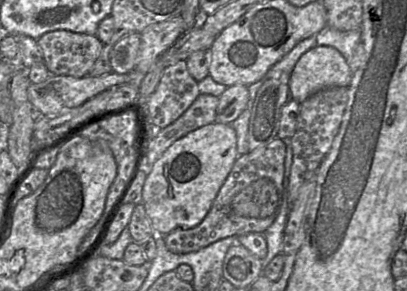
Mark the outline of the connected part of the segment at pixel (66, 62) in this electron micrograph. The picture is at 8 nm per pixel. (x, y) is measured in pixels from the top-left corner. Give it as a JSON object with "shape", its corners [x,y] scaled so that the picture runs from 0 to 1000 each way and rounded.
{"shape":[[[165,103],[118,110],[91,148],[128,258],[184,268],[216,258],[253,165],[236,120]]]}

